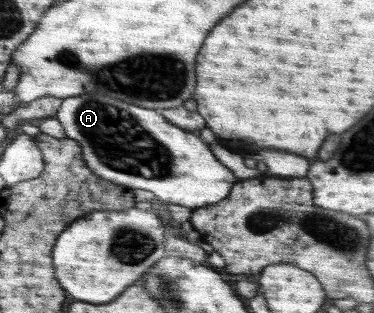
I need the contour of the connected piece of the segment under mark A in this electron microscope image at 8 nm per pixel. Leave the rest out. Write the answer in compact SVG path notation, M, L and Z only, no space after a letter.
M85 93L62 100L55 118L63 125L66 137L79 143L83 159L95 175L117 185L151 191L163 203L176 204L191 210L217 204L229 197L231 187L237 183L237 177L213 157L207 143L203 143L192 131L169 123L158 110L145 109L104 95Z

